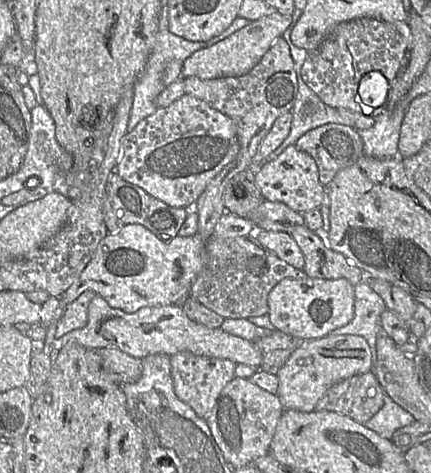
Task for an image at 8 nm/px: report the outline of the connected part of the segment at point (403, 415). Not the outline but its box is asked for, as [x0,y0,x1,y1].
[364,397,415,439]

